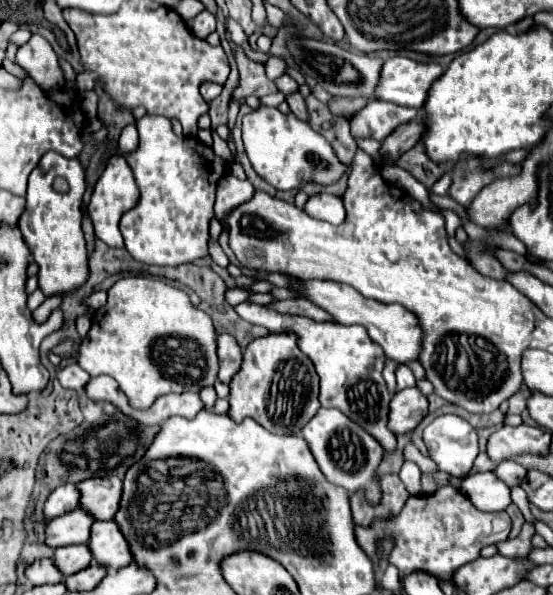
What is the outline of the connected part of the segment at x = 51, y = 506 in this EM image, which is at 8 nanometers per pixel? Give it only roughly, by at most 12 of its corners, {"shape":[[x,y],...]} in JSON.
{"shape":[[60,485],[46,497],[44,519],[78,507],[78,489]]}

